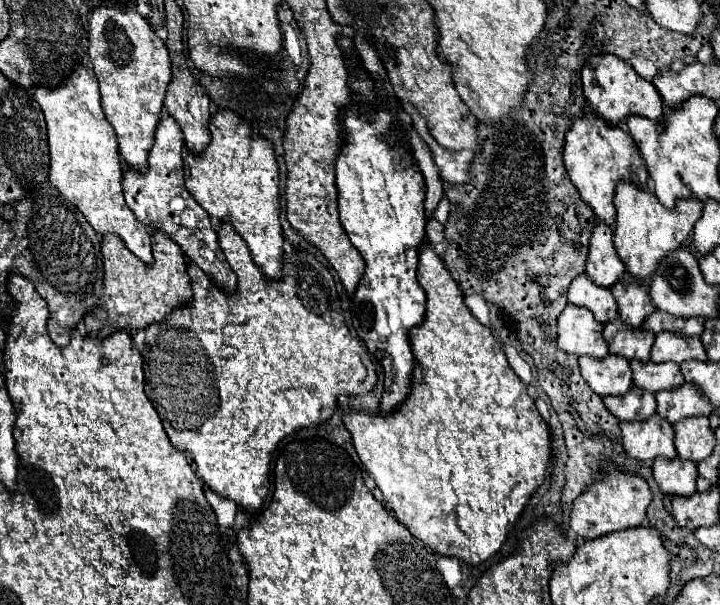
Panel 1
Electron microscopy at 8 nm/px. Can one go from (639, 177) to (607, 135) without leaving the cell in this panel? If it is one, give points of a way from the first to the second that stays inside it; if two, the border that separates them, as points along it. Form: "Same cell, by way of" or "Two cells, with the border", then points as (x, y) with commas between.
Same cell, by way of (634, 151)

